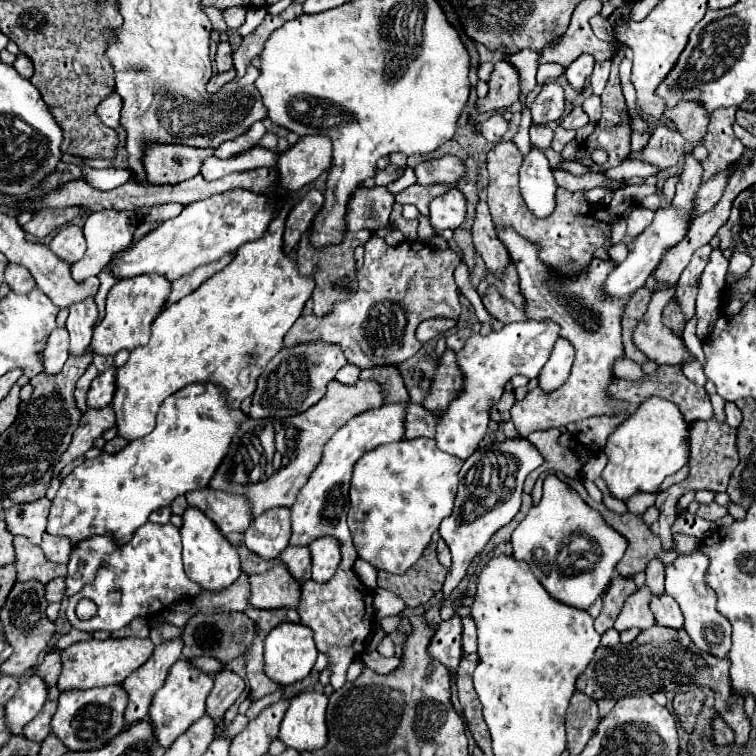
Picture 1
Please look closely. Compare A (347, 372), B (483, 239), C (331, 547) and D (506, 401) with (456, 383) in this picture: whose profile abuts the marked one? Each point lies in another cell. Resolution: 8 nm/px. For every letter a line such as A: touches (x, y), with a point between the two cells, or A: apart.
A: apart
B: apart
C: apart
D: apart

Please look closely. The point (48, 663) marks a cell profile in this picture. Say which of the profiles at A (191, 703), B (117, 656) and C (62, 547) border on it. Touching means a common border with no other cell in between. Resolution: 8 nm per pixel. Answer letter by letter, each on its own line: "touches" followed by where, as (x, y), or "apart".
A: apart
B: touches (61, 667)
C: apart

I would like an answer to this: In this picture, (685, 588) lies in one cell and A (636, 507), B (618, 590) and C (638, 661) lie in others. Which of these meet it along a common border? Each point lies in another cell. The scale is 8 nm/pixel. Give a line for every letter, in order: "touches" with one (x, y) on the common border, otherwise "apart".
A: apart
B: apart
C: touches (700, 648)

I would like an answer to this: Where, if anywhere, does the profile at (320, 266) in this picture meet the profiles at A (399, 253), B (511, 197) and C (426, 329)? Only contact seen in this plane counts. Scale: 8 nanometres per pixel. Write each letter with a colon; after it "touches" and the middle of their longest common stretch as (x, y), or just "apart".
A: touches (342, 300)
B: apart
C: apart

